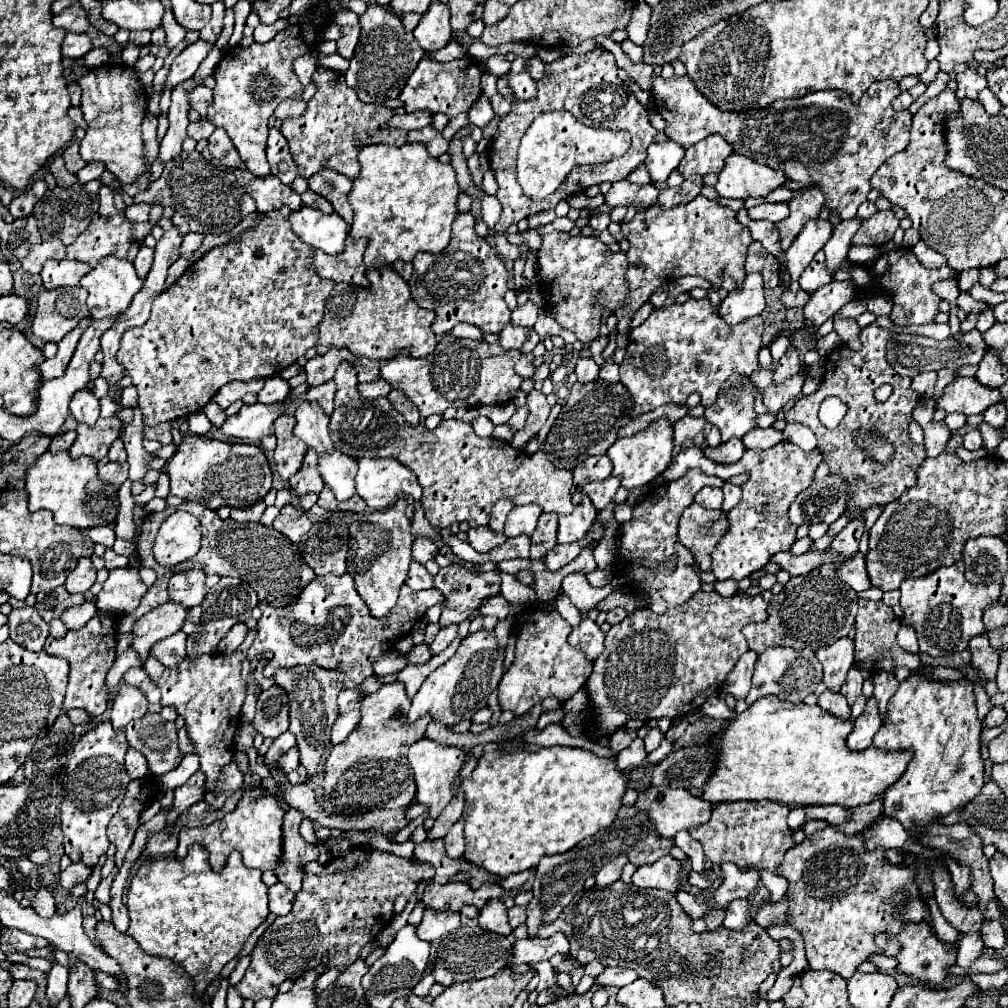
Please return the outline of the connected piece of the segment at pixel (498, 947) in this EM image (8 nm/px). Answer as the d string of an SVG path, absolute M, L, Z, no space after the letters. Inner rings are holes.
M460 927L458 931L442 937L440 941L432 943L432 975L436 983L450 987L458 981L468 979L484 979L490 975L496 975L502 967L506 967L510 955L512 955L512 943L498 935L484 931L480 927Z

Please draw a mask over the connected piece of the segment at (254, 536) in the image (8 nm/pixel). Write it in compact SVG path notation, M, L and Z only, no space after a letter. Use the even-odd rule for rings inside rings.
M186 501L184 511L196 515L196 519L200 521L202 547L192 559L188 559L180 567L160 567L154 559L150 559L152 539L144 539L144 531L158 531L162 521L168 517L168 509L164 509L160 513L150 513L144 519L138 555L140 555L140 561L144 567L150 567L156 571L156 575L158 575L156 581L168 583L176 571L194 567L194 569L202 569L206 573L240 577L244 583L250 583L250 587L260 595L260 601L270 601L270 605L274 605L274 607L284 607L284 605L294 603L294 599L298 599L298 593L302 591L302 585L314 579L314 571L302 561L298 545L290 543L290 539L286 539L274 527L264 527L260 523L238 523L234 519L220 519L216 511L208 509L202 503Z

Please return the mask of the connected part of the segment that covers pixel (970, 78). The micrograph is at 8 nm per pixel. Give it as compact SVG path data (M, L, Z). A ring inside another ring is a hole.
M966 69L964 73L958 73L956 81L958 81L958 91L956 91L958 99L964 99L964 97L976 99L976 93L986 87L986 77L978 75L976 69Z

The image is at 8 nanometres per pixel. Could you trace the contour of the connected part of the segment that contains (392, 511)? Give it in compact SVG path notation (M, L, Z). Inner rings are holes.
M400 497L382 511L362 513L350 525L348 547L348 573L354 577L356 591L368 605L372 617L386 617L396 605L398 591L404 585L410 565L412 535L410 521L406 517L406 499Z

